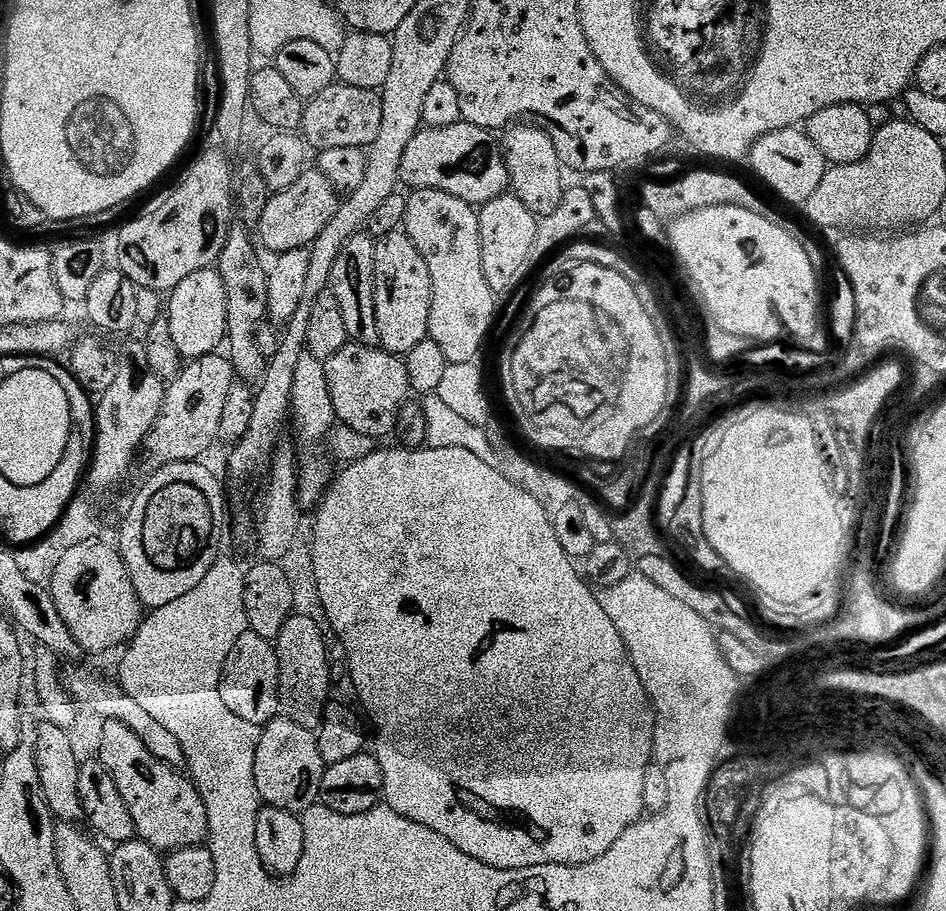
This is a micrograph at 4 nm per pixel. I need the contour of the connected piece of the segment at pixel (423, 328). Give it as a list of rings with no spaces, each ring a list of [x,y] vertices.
[[[397,230],[376,240],[376,293],[374,306],[378,314],[379,347],[398,357],[405,357],[418,342],[429,339],[432,283],[430,266],[414,246],[407,232]]]

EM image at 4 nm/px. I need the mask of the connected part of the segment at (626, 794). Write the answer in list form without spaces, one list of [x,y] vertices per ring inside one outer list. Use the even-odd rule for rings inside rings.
[[[380,446],[380,447],[377,447],[377,449],[376,449],[376,451],[374,451],[374,452],[371,452],[371,453],[370,453],[370,454],[366,454],[366,458],[362,458],[362,459],[361,459],[361,460],[356,460],[356,461],[354,461],[354,463],[353,463],[353,464],[350,464],[350,465],[347,465],[347,467],[345,467],[345,468],[344,468],[344,469],[343,469],[343,471],[344,471],[344,473],[342,473],[342,474],[341,474],[341,476],[340,476],[340,477],[338,477],[338,478],[337,478],[337,480],[336,480],[336,477],[335,477],[335,479],[333,479],[333,480],[332,480],[332,481],[331,481],[331,483],[329,483],[329,485],[328,485],[328,491],[327,491],[327,492],[325,492],[325,494],[324,494],[324,499],[323,499],[323,500],[321,500],[321,501],[320,501],[320,503],[319,503],[319,505],[318,505],[318,507],[317,507],[317,508],[316,508],[316,509],[315,509],[315,512],[314,512],[314,515],[316,515],[316,525],[314,525],[314,526],[313,526],[313,528],[312,528],[312,580],[313,580],[313,582],[314,582],[314,583],[316,583],[316,596],[317,596],[317,598],[318,598],[318,599],[320,599],[320,608],[321,608],[321,610],[322,610],[322,611],[324,611],[324,616],[325,616],[325,617],[324,617],[324,616],[323,616],[323,619],[324,619],[324,620],[325,620],[325,621],[326,621],[326,624],[327,624],[327,620],[326,620],[326,619],[328,619],[328,624],[329,624],[329,625],[328,625],[328,624],[327,624],[327,627],[328,627],[328,628],[329,628],[329,629],[330,629],[330,632],[331,632],[331,628],[330,628],[330,627],[332,627],[332,632],[333,632],[333,634],[334,634],[334,635],[336,635],[336,636],[337,636],[337,638],[338,638],[338,639],[340,639],[340,644],[341,644],[341,646],[342,646],[342,647],[344,647],[344,648],[345,648],[345,650],[346,650],[346,651],[348,651],[348,655],[346,655],[346,661],[347,661],[347,664],[348,664],[348,675],[349,675],[349,677],[350,677],[350,684],[353,684],[353,686],[354,686],[354,687],[356,687],[356,696],[357,696],[357,698],[358,698],[358,699],[360,699],[360,704],[361,704],[361,705],[360,705],[360,704],[359,704],[359,707],[360,707],[360,708],[361,708],[361,709],[363,709],[363,711],[364,711],[364,712],[365,712],[365,713],[366,713],[366,716],[367,716],[367,712],[366,712],[366,711],[368,711],[368,716],[369,716],[369,717],[368,717],[368,716],[367,716],[367,719],[368,719],[368,720],[369,720],[369,721],[370,721],[370,724],[371,724],[371,720],[370,720],[370,719],[372,719],[372,724],[373,724],[373,726],[374,726],[374,727],[376,727],[376,749],[374,749],[374,755],[375,755],[375,758],[376,758],[376,761],[377,761],[377,762],[378,762],[378,766],[382,766],[382,767],[383,767],[383,768],[384,768],[384,770],[383,770],[383,773],[384,773],[384,777],[385,777],[385,778],[386,778],[386,782],[387,782],[387,783],[388,783],[388,796],[392,796],[392,803],[390,803],[390,805],[389,805],[389,806],[388,806],[388,807],[390,807],[390,808],[393,808],[393,809],[394,809],[394,810],[398,810],[398,814],[402,814],[402,815],[404,815],[404,816],[416,816],[416,819],[415,819],[415,820],[414,820],[414,822],[418,822],[418,823],[422,823],[422,824],[423,824],[423,825],[429,825],[429,824],[432,824],[432,827],[431,827],[431,828],[433,828],[433,830],[434,830],[434,834],[442,834],[442,838],[446,838],[446,842],[454,842],[454,846],[458,846],[458,850],[462,850],[462,854],[470,854],[470,858],[478,858],[478,862],[487,862],[487,863],[488,863],[488,864],[491,864],[491,865],[492,865],[492,867],[494,867],[494,868],[497,868],[497,869],[498,869],[498,870],[518,870],[518,869],[519,869],[519,868],[529,868],[529,867],[530,867],[530,866],[546,866],[546,865],[547,865],[547,864],[561,864],[561,865],[562,865],[562,866],[570,866],[570,865],[571,865],[571,864],[585,864],[585,863],[586,863],[586,862],[594,862],[594,858],[602,858],[602,854],[606,854],[606,850],[610,850],[610,846],[614,846],[614,842],[618,842],[618,838],[622,838],[622,834],[626,834],[626,830],[627,830],[627,829],[628,829],[628,827],[630,827],[630,826],[631,826],[631,825],[632,825],[632,824],[635,824],[635,823],[636,823],[636,821],[637,821],[637,820],[639,820],[639,819],[641,819],[641,817],[643,817],[643,816],[644,816],[644,815],[645,815],[645,812],[646,812],[646,809],[645,809],[645,807],[644,807],[644,799],[643,799],[643,798],[642,798],[642,786],[643,786],[643,785],[644,785],[644,779],[645,779],[645,778],[646,778],[646,770],[647,770],[647,769],[648,769],[648,765],[649,765],[649,764],[651,764],[651,763],[653,763],[653,760],[654,760],[654,749],[653,749],[653,746],[652,746],[652,733],[653,733],[653,732],[655,732],[655,731],[656,731],[656,717],[655,717],[655,715],[654,715],[654,709],[653,709],[653,707],[652,707],[652,701],[651,701],[651,700],[649,700],[649,699],[648,699],[648,692],[647,692],[647,690],[645,690],[645,689],[644,689],[644,683],[643,683],[643,682],[642,682],[642,678],[638,678],[638,670],[637,670],[637,669],[636,669],[636,667],[635,667],[635,666],[634,666],[634,662],[633,662],[633,661],[632,661],[632,659],[631,659],[631,658],[630,658],[630,654],[629,654],[629,653],[628,653],[628,648],[627,648],[627,646],[625,646],[625,644],[624,644],[624,639],[623,639],[623,638],[622,638],[622,634],[618,634],[618,630],[617,630],[617,629],[616,629],[616,627],[615,627],[615,626],[614,626],[614,622],[610,622],[610,614],[606,614],[606,610],[602,610],[602,606],[601,606],[601,605],[600,605],[600,597],[599,597],[599,595],[597,595],[597,593],[596,593],[596,592],[595,592],[595,591],[594,591],[594,588],[593,588],[593,585],[592,585],[592,584],[591,584],[591,583],[589,583],[589,581],[588,581],[588,580],[587,580],[587,579],[585,579],[585,577],[584,577],[584,576],[583,576],[583,575],[582,575],[582,572],[581,572],[581,569],[580,569],[580,572],[579,572],[579,570],[578,570],[578,569],[576,569],[576,568],[579,568],[579,567],[577,567],[577,565],[576,565],[576,564],[575,564],[575,563],[574,563],[574,561],[573,561],[573,560],[572,560],[572,559],[570,559],[570,557],[569,557],[569,556],[568,556],[568,555],[567,555],[567,554],[566,554],[566,550],[562,550],[562,546],[561,546],[561,544],[559,544],[559,543],[558,543],[558,534],[554,534],[554,526],[553,526],[553,525],[552,525],[552,518],[551,518],[551,515],[550,515],[550,512],[549,512],[549,509],[547,509],[547,510],[546,510],[546,509],[544,509],[544,508],[543,508],[543,506],[542,506],[542,505],[540,505],[540,500],[539,500],[539,499],[540,499],[540,498],[541,498],[541,497],[540,497],[540,496],[539,496],[539,495],[536,495],[536,494],[533,494],[533,493],[531,493],[531,492],[529,492],[529,491],[528,491],[528,489],[527,489],[527,488],[525,488],[525,487],[523,487],[523,486],[521,486],[521,485],[519,485],[519,484],[517,484],[517,483],[515,483],[515,482],[513,482],[513,481],[511,481],[511,480],[509,480],[509,479],[508,479],[508,477],[507,477],[507,475],[505,475],[505,473],[504,473],[504,472],[503,472],[503,471],[501,471],[501,472],[499,472],[499,470],[498,470],[498,469],[496,469],[496,468],[492,468],[492,467],[496,467],[496,466],[493,466],[493,465],[492,465],[492,464],[491,464],[491,463],[489,463],[489,461],[486,461],[486,460],[483,460],[483,459],[482,459],[482,458],[478,458],[478,457],[477,457],[477,456],[475,456],[475,455],[474,455],[474,454],[470,454],[470,450],[458,450],[458,449],[457,449],[457,448],[430,448],[430,447],[427,447],[427,446],[421,446],[421,448],[384,448],[384,446]]]

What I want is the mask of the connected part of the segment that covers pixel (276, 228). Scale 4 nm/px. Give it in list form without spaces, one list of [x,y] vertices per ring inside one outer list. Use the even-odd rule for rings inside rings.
[[[306,170],[294,186],[269,195],[266,210],[262,210],[258,240],[272,254],[308,248],[326,230],[326,222],[334,218],[338,207],[338,193],[318,170]]]

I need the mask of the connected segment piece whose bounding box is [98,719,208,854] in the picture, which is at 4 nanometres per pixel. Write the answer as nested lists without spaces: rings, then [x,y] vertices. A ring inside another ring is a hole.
[[[114,719],[103,721],[102,748],[98,759],[110,770],[110,778],[114,778],[115,784],[118,785],[118,794],[122,794],[122,802],[126,802],[126,810],[130,810],[130,818],[134,818],[136,835],[145,844],[167,854],[178,848],[199,848],[207,841],[208,815],[196,785],[183,771],[171,768],[154,758],[142,740],[134,734],[134,730],[130,730],[125,723]]]

